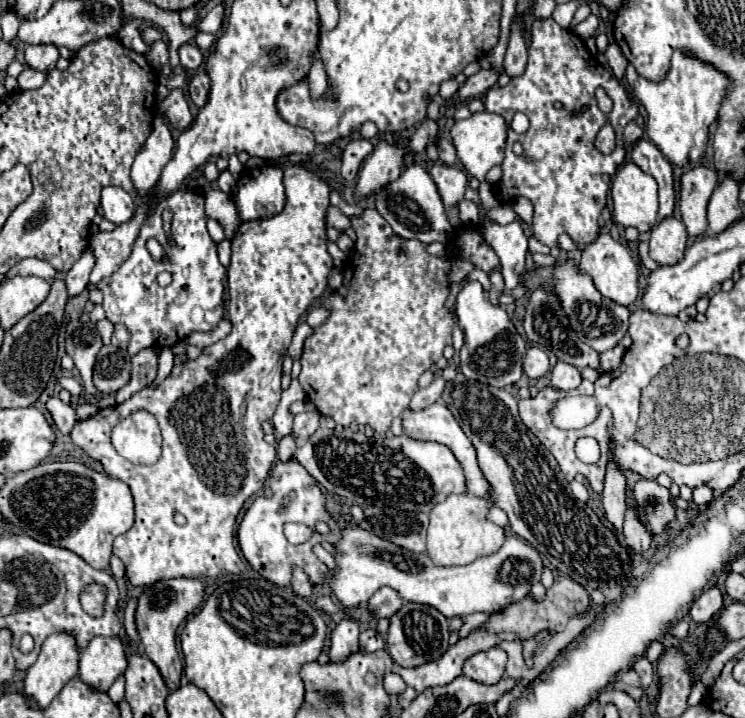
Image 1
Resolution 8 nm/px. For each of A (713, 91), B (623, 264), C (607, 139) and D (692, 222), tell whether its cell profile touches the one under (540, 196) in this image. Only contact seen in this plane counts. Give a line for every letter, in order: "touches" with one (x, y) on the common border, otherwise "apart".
A: touches (633, 96)
B: touches (592, 240)
C: touches (615, 139)
D: apart

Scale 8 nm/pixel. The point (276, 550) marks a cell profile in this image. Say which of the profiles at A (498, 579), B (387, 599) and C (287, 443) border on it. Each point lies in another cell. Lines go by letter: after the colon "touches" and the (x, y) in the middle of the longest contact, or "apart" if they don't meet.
A: touches (340, 536)
B: apart
C: touches (284, 460)

